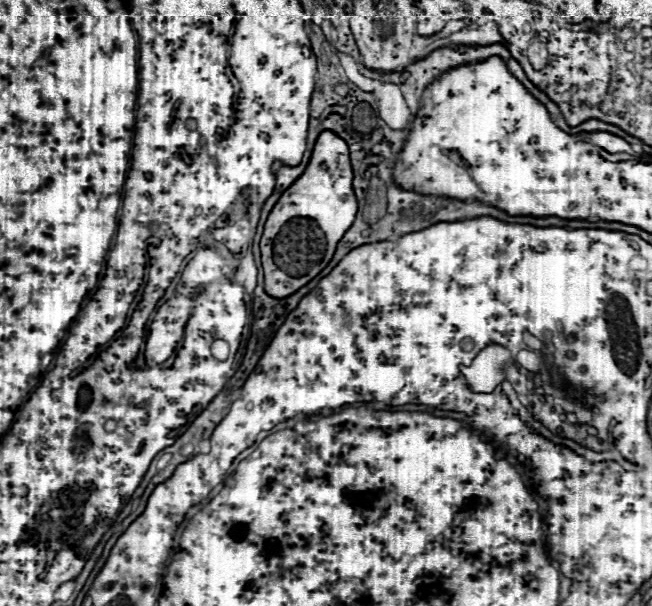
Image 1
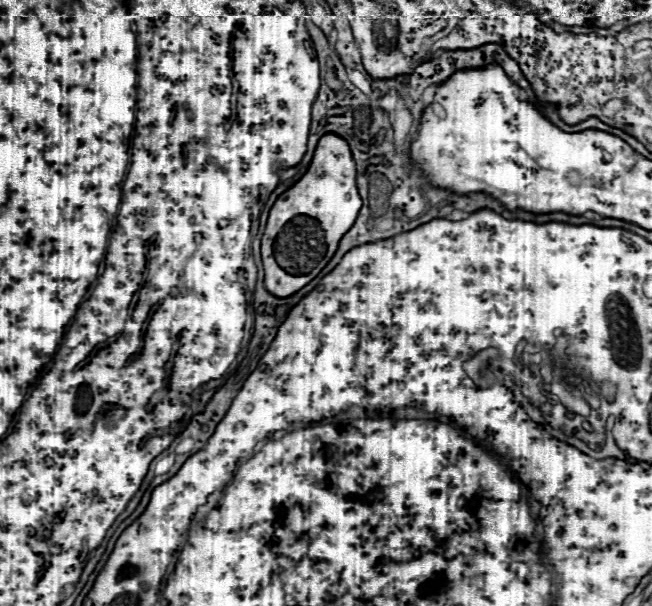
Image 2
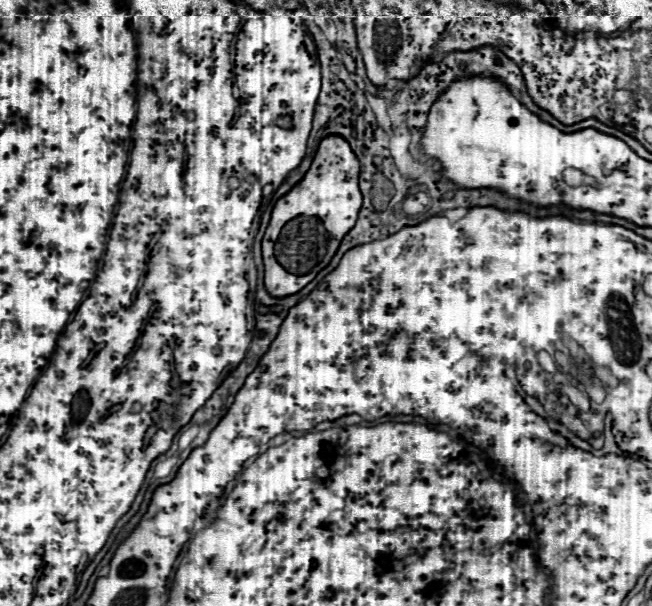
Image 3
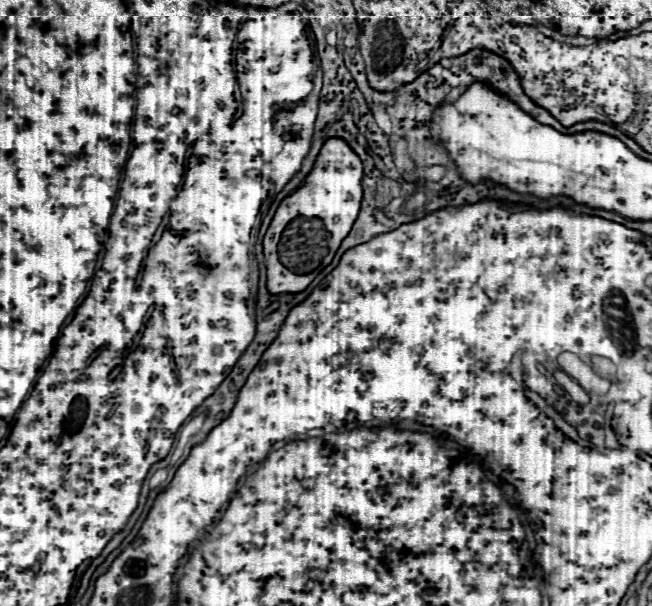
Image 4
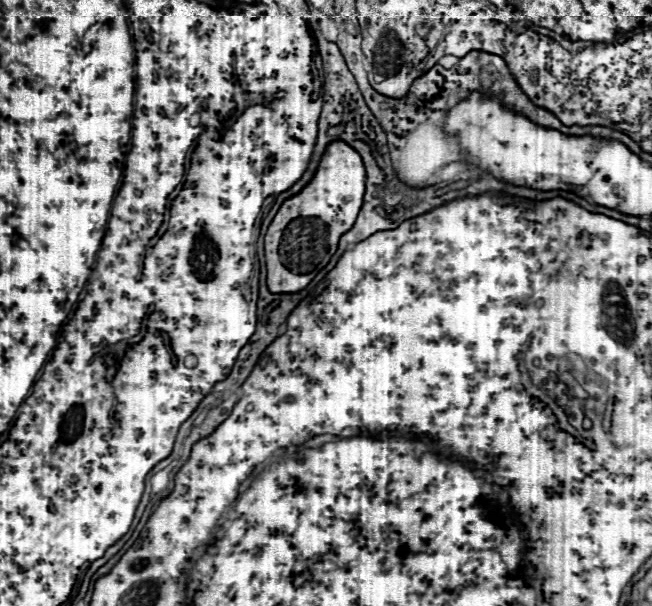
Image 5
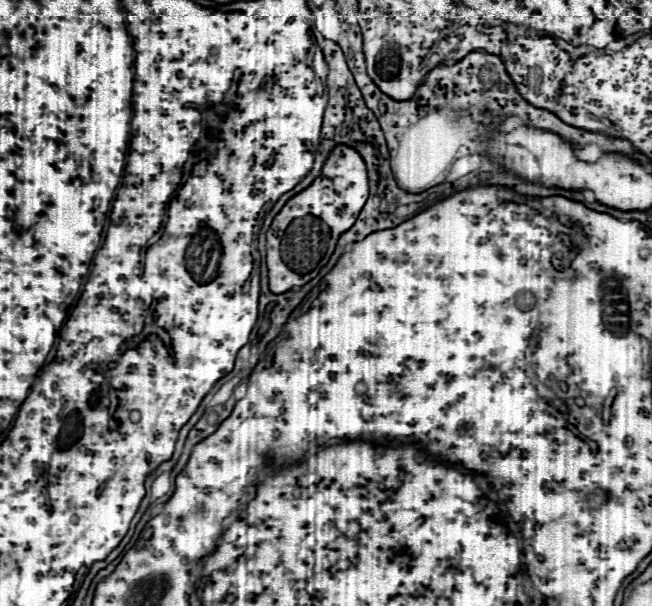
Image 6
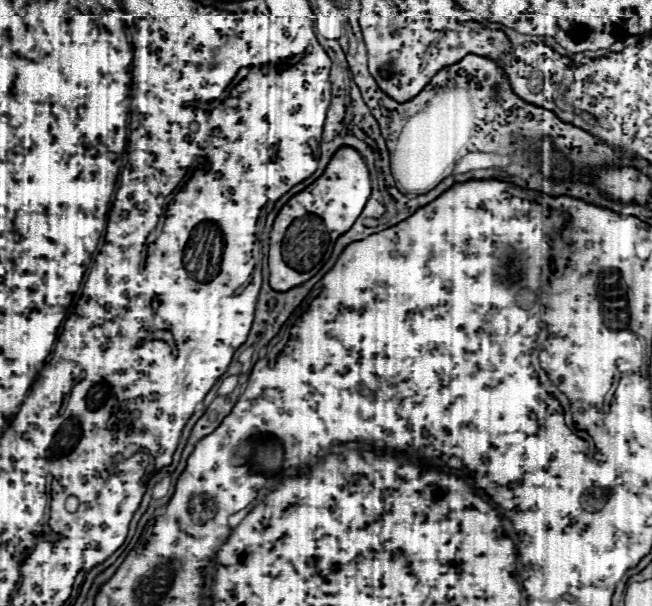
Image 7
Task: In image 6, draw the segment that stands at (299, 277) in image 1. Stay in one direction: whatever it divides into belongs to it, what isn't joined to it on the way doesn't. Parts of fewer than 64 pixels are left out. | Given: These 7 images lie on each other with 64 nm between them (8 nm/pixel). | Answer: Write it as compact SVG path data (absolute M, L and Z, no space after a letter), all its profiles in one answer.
M338 144L324 162L320 176L306 190L284 204L266 232L270 290L274 294L282 294L310 282L330 260L340 234L352 228L366 198L368 176L362 156L346 144Z

